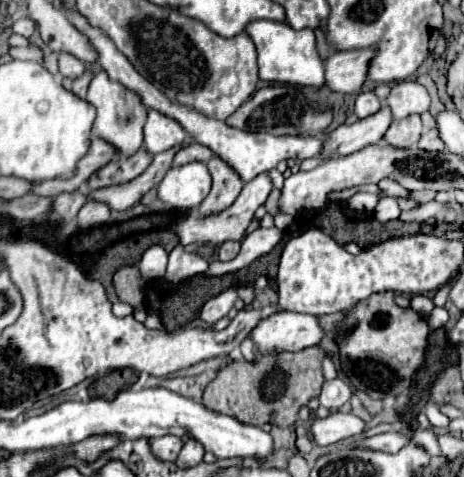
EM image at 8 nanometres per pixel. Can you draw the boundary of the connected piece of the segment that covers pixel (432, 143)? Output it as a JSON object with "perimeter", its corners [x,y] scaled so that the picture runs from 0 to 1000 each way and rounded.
{"perimeter":[[[933,268],[933,273],[920,273],[907,294],[903,294],[903,310],[907,314],[920,314],[920,319],[955,319],[959,306],[955,306],[955,294],[946,289],[946,277]]]}

